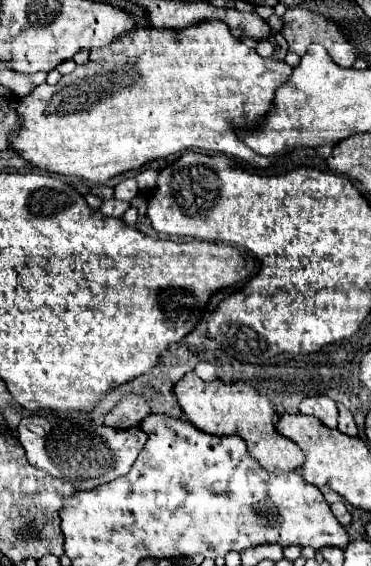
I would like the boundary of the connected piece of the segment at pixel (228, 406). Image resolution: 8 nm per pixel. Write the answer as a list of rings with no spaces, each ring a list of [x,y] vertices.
[[[187,373],[175,385],[177,401],[183,409],[187,421],[191,421],[197,429],[203,429],[211,435],[239,435],[247,441],[251,455],[259,461],[259,465],[273,473],[273,471],[295,471],[305,463],[305,453],[297,449],[293,441],[281,437],[275,431],[275,409],[271,407],[269,399],[259,395],[251,385],[239,391],[237,385],[225,385],[223,381],[203,381],[195,373]]]

